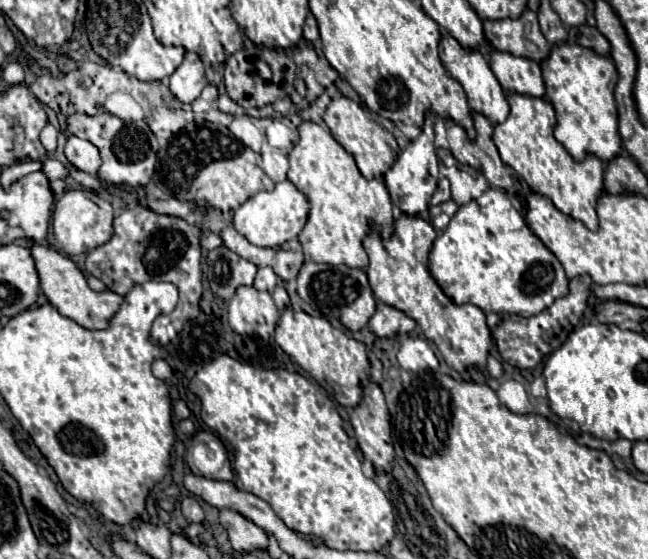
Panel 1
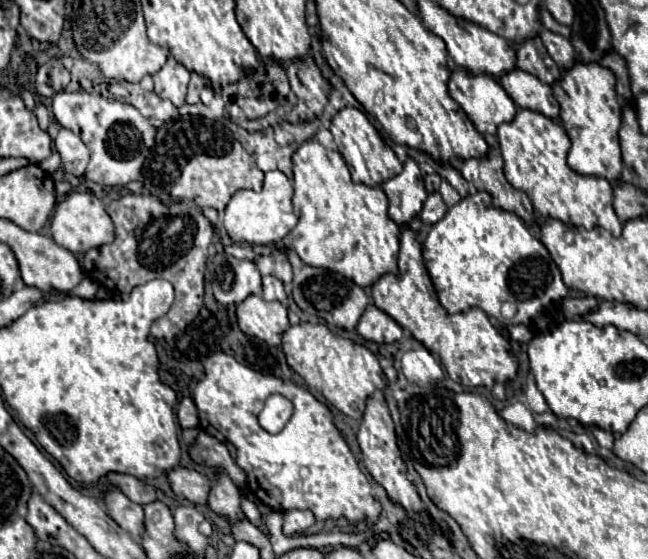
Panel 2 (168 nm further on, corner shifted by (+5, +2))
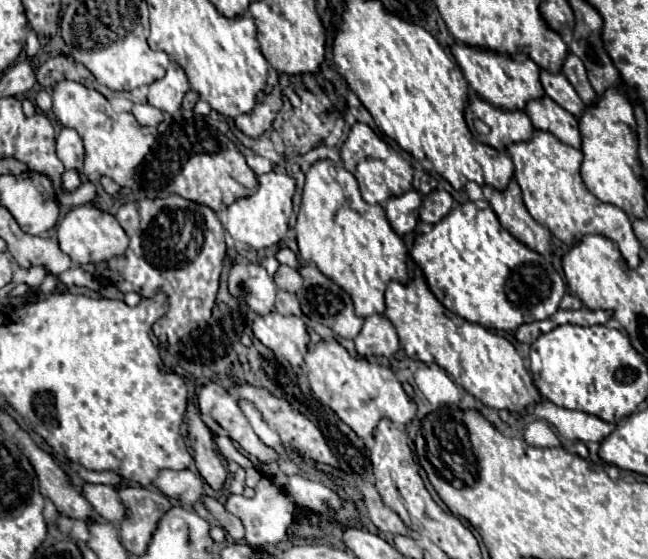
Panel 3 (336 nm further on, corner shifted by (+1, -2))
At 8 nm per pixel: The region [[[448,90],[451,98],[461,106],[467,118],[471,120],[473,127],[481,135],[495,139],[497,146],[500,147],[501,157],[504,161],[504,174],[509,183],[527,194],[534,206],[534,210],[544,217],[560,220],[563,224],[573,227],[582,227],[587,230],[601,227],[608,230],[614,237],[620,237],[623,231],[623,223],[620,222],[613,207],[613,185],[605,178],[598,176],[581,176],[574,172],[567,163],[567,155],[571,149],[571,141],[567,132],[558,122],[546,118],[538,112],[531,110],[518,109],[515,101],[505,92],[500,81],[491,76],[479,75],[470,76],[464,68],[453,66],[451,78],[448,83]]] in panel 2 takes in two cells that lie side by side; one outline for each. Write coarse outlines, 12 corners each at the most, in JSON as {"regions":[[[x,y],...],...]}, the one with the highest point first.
{"regions":[[[453,66],[448,90],[492,139],[517,104],[500,81]],[[518,109],[495,137],[544,217],[620,237],[613,185],[567,163],[558,122]]]}

